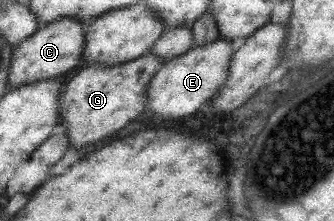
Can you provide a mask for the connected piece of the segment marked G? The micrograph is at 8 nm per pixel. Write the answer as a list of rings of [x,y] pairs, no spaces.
[[[143,54],[141,57],[119,66],[95,64],[79,70],[69,83],[64,86],[62,120],[58,131],[69,136],[69,148],[85,147],[99,142],[113,132],[126,127],[147,108],[147,90],[150,90],[151,79],[164,64],[155,54]]]

